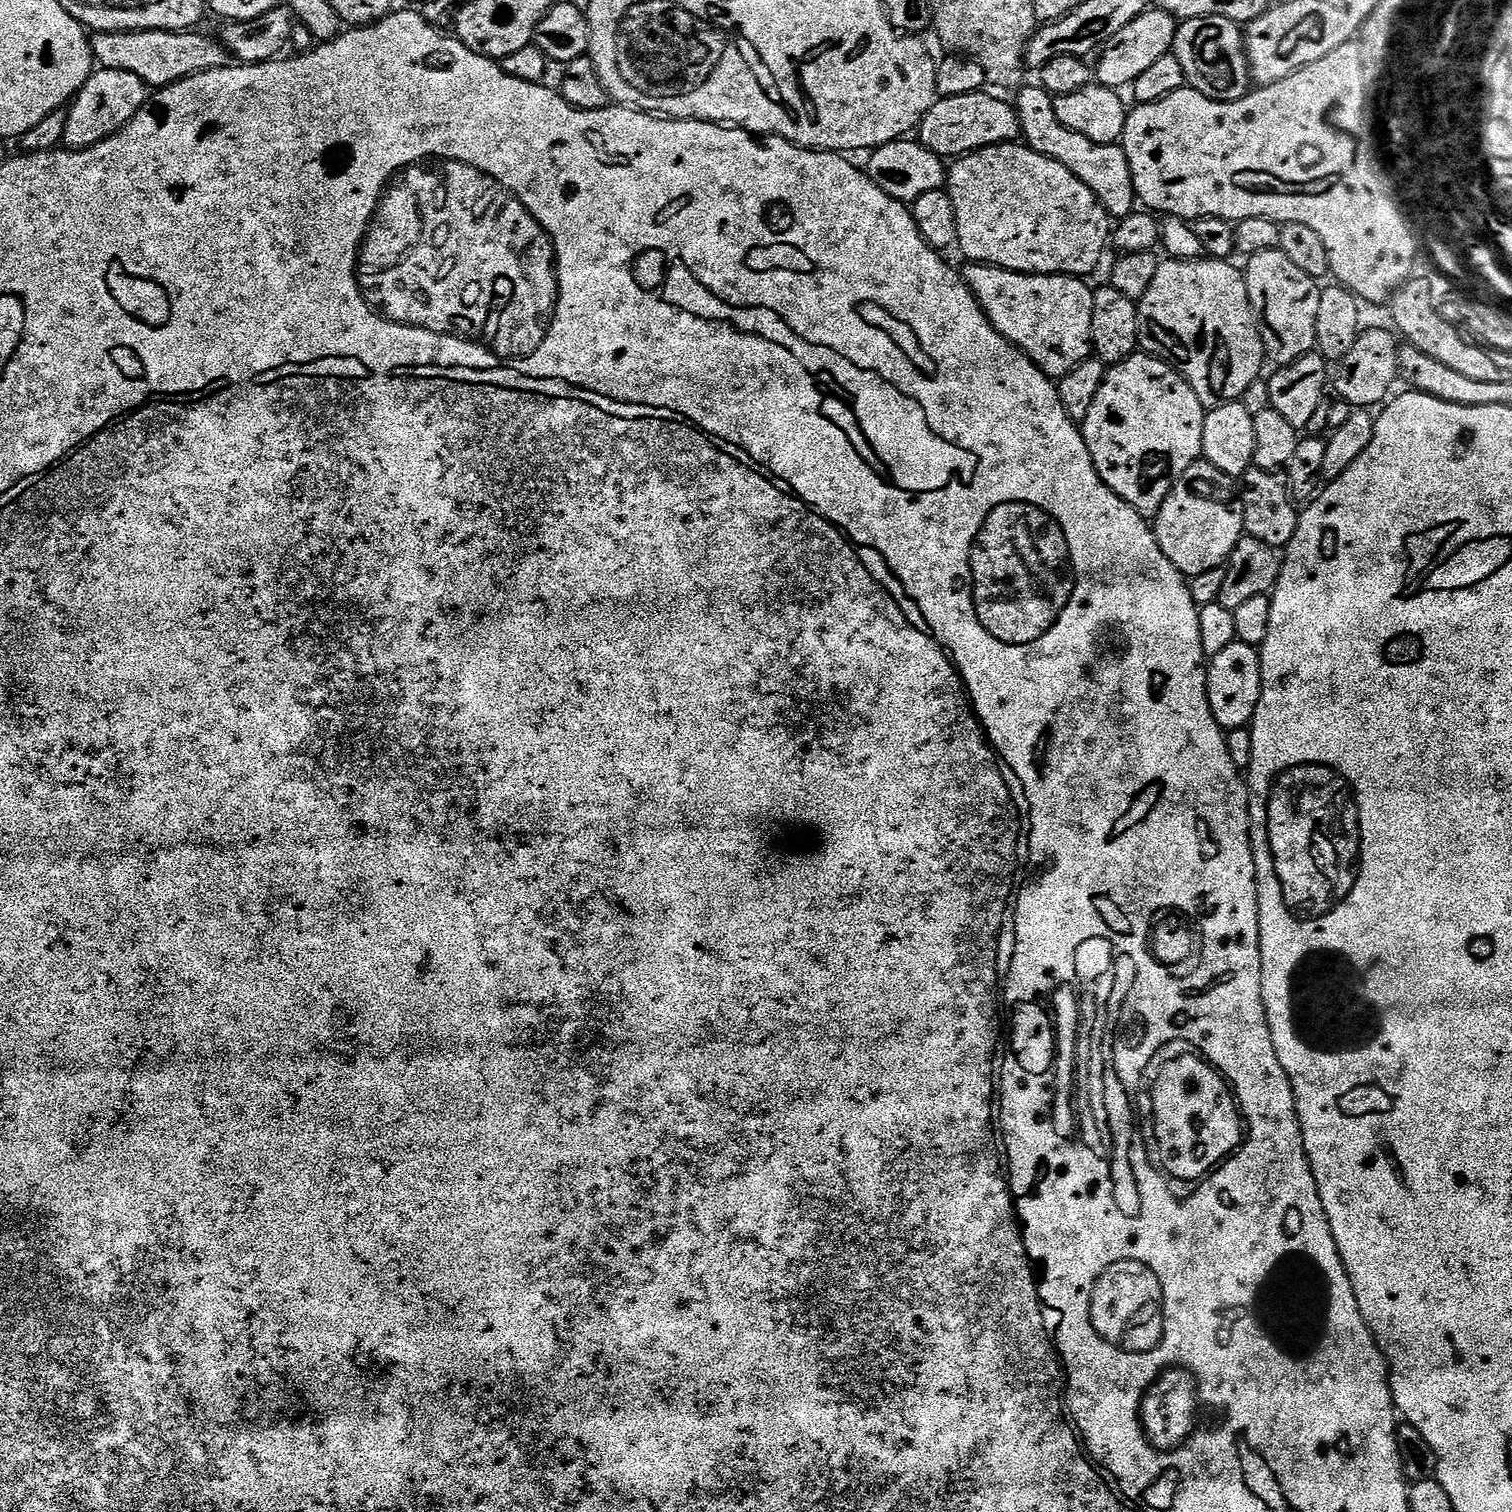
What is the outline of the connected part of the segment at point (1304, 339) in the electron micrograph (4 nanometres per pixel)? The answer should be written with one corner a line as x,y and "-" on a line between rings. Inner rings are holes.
1279,248
1259,252
1247,257
1248,268
1243,269
1252,313
1260,326
1264,351
1277,361
1277,365
1293,364
1298,358
1308,355
1316,348
1318,326
1318,302
1321,285
1310,274
1298,270
1290,258

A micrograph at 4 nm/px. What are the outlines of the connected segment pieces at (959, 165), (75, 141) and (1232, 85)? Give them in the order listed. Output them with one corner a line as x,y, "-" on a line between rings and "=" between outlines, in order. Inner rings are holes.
1020,142
1010,144
992,144
988,148
983,148
977,152
970,152
967,156
959,157
956,164
947,169
946,172
946,191
950,202
954,202
954,218
958,218
958,252
965,256
965,261
978,264
993,264
999,268
1005,268
1011,272
1030,272
1037,276
1078,276
1088,278
1088,275
1100,264
1100,259
1104,256
1104,251
1110,248
1110,217
1108,212
1098,202
1098,198
1062,162
1058,162
1049,156
1038,154
1033,148
1029,148
=
97,67
82,86
82,90
67,105
63,143
72,150
88,148
89,145
120,131
149,100
149,85
142,78
138,78
138,74
130,70
=
1217,19
1197,27
1188,22
1179,29
1174,54
1182,62
1188,84
1211,100
1240,100
1253,87
1252,69
1248,62
1246,36
1241,25
1231,20
-
1196,28
1200,28
1196,32

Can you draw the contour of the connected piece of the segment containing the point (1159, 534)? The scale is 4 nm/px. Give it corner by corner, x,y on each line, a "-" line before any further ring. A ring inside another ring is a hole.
1201,458
1178,478
1166,502
1162,502
1154,517
1156,541
1170,558
1170,562
1185,577
1191,578
1206,570
1225,567
1228,556
1240,541
1244,531
1244,506
1232,496
1219,496
1212,488
1228,488
1233,477
1222,474
1215,466

